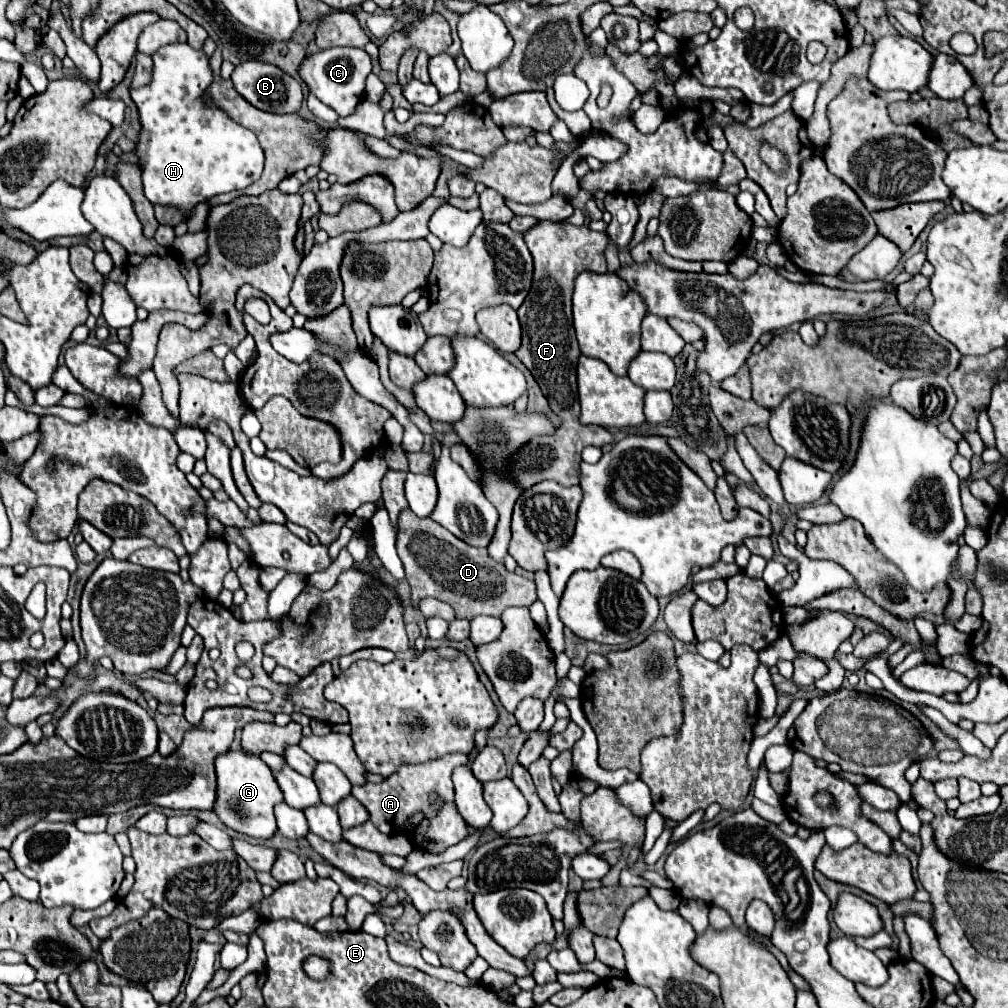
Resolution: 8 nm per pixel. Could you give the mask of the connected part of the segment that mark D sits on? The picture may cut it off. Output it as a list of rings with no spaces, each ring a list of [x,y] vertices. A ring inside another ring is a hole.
[[[409,508],[397,520],[397,554],[403,562],[405,578],[411,584],[413,604],[419,604],[425,596],[433,596],[453,606],[459,618],[471,620],[479,614],[499,616],[509,606],[531,606],[537,600],[533,580],[509,572],[487,554],[487,548],[459,542],[449,530],[443,530],[431,518],[417,518]]]

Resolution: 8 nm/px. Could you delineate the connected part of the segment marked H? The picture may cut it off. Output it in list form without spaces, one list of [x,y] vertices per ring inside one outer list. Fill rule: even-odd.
[[[173,42],[151,58],[151,82],[143,88],[129,88],[141,124],[133,152],[149,202],[171,206],[189,220],[197,204],[253,184],[263,172],[263,150],[251,130],[209,104],[207,88],[213,72],[203,50],[193,50],[187,42]]]

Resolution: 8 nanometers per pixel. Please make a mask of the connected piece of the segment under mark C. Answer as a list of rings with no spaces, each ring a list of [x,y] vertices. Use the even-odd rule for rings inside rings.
[[[329,48],[313,56],[307,56],[299,68],[301,78],[309,90],[327,106],[331,106],[339,118],[355,114],[359,102],[363,100],[365,78],[371,72],[371,60],[363,48]]]

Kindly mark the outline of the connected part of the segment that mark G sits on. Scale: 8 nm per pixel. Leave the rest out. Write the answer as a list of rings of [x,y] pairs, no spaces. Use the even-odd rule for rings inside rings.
[[[227,750],[215,758],[215,772],[217,772],[217,802],[215,814],[221,822],[241,834],[267,840],[277,832],[277,822],[273,808],[275,804],[283,802],[283,794],[275,784],[273,772],[269,766],[255,754],[245,750]]]

